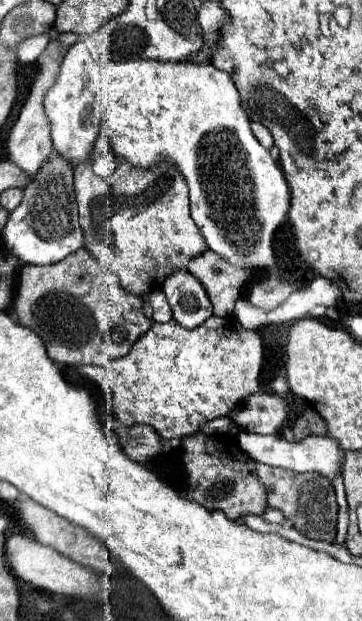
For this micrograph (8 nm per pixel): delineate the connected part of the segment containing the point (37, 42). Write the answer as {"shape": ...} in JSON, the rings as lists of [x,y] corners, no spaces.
{"shape":[[[48,35],[28,37],[28,39],[22,41],[20,47],[18,47],[18,59],[20,59],[22,63],[32,63],[32,59],[36,61],[38,55],[42,53],[42,49],[46,47],[46,43],[48,43]]]}

